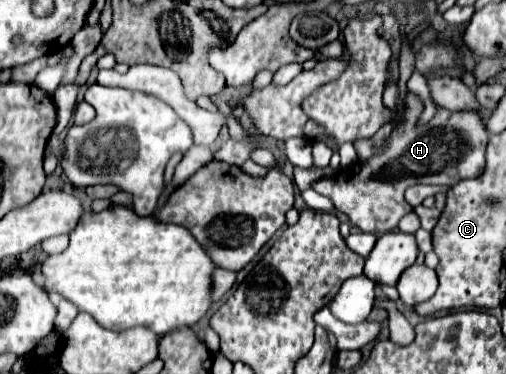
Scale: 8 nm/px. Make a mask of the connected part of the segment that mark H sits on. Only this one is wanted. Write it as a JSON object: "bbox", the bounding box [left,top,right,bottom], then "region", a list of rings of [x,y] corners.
{"bbox":[311,94,489,236],"region":[[[407,94],[405,120],[393,128],[389,148],[383,156],[359,160],[353,166],[341,168],[335,176],[317,180],[311,186],[321,196],[327,196],[335,210],[343,212],[361,232],[371,232],[375,236],[395,232],[399,220],[413,212],[413,208],[405,202],[403,192],[417,182],[453,186],[459,180],[483,174],[489,134],[481,118],[475,112],[447,112],[445,108],[439,108],[435,120],[417,126],[421,108],[421,102],[413,94]]]}

